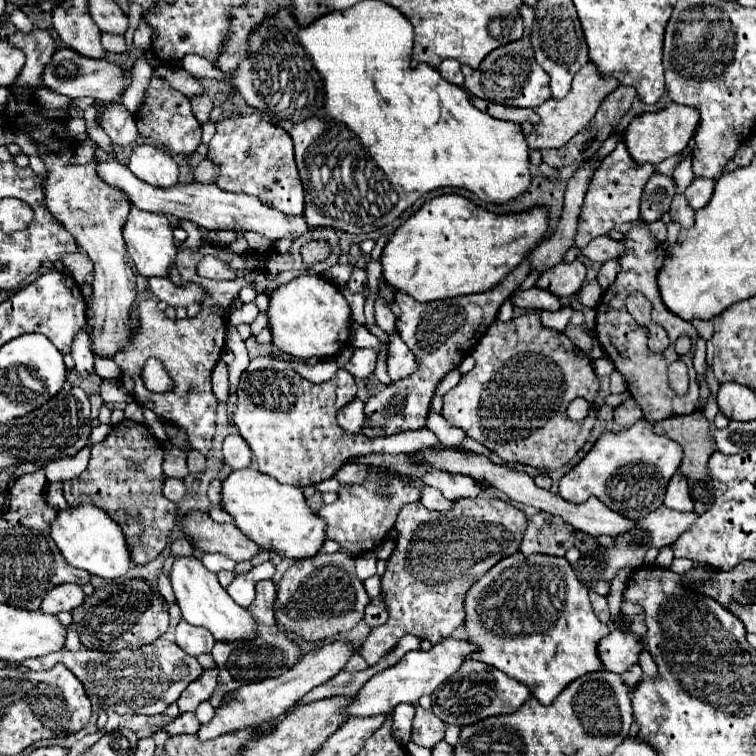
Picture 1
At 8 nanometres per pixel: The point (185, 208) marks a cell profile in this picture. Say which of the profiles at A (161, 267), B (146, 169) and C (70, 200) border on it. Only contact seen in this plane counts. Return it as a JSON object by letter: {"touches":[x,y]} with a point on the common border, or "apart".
{"A":{"touches":[150,211]},"B":{"touches":[149,183]},"C":{"touches":[111,185]}}

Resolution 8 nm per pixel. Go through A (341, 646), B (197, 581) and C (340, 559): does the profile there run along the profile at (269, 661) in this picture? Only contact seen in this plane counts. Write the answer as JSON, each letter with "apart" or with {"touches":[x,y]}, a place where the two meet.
{"A":{"touches":[267,677]},"B":{"touches":[247,640]},"C":{"touches":[274,601]}}

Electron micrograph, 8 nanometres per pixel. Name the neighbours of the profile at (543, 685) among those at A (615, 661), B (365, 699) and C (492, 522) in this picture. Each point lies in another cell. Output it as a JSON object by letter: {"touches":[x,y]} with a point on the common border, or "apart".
{"A":{"touches":[597,649]},"B":{"touches":[474,646]},"C":{"touches":[477,580]}}

